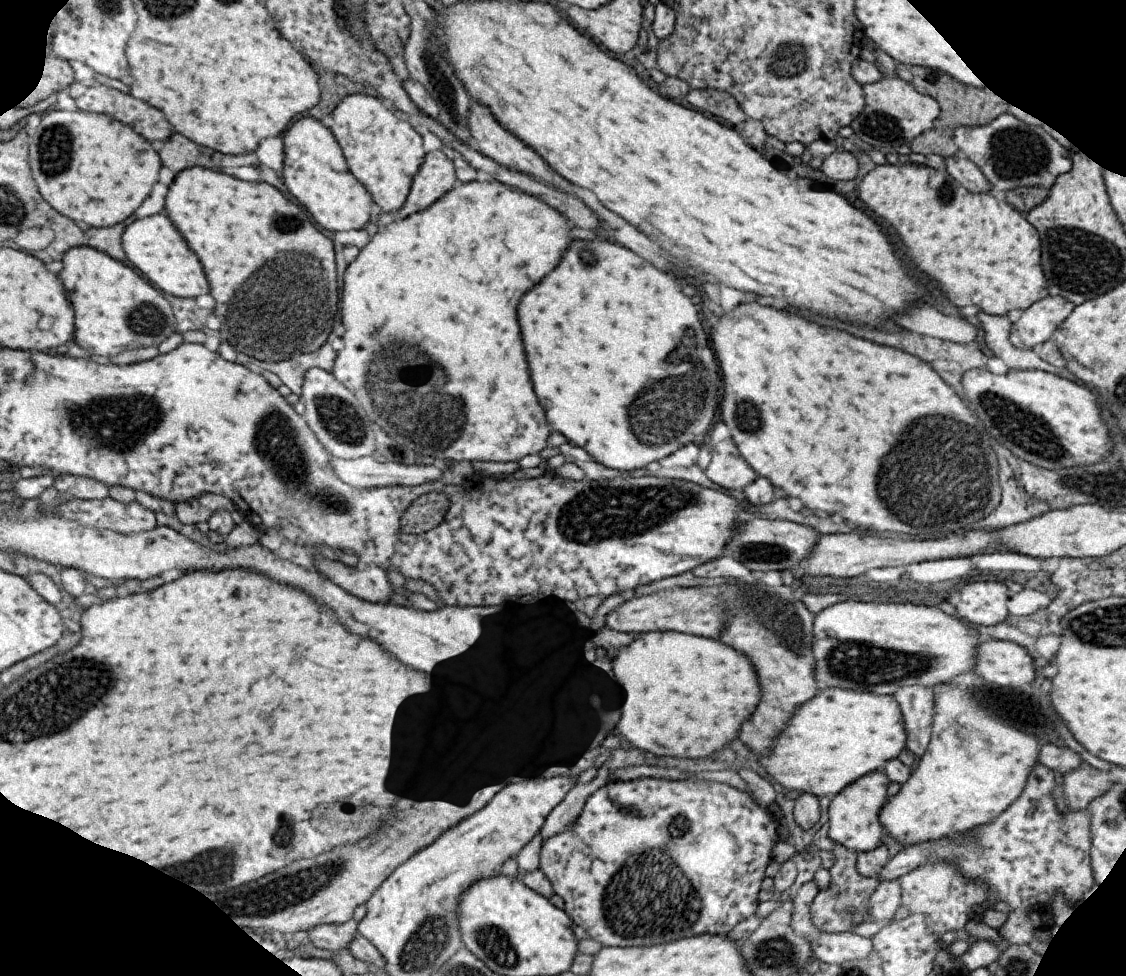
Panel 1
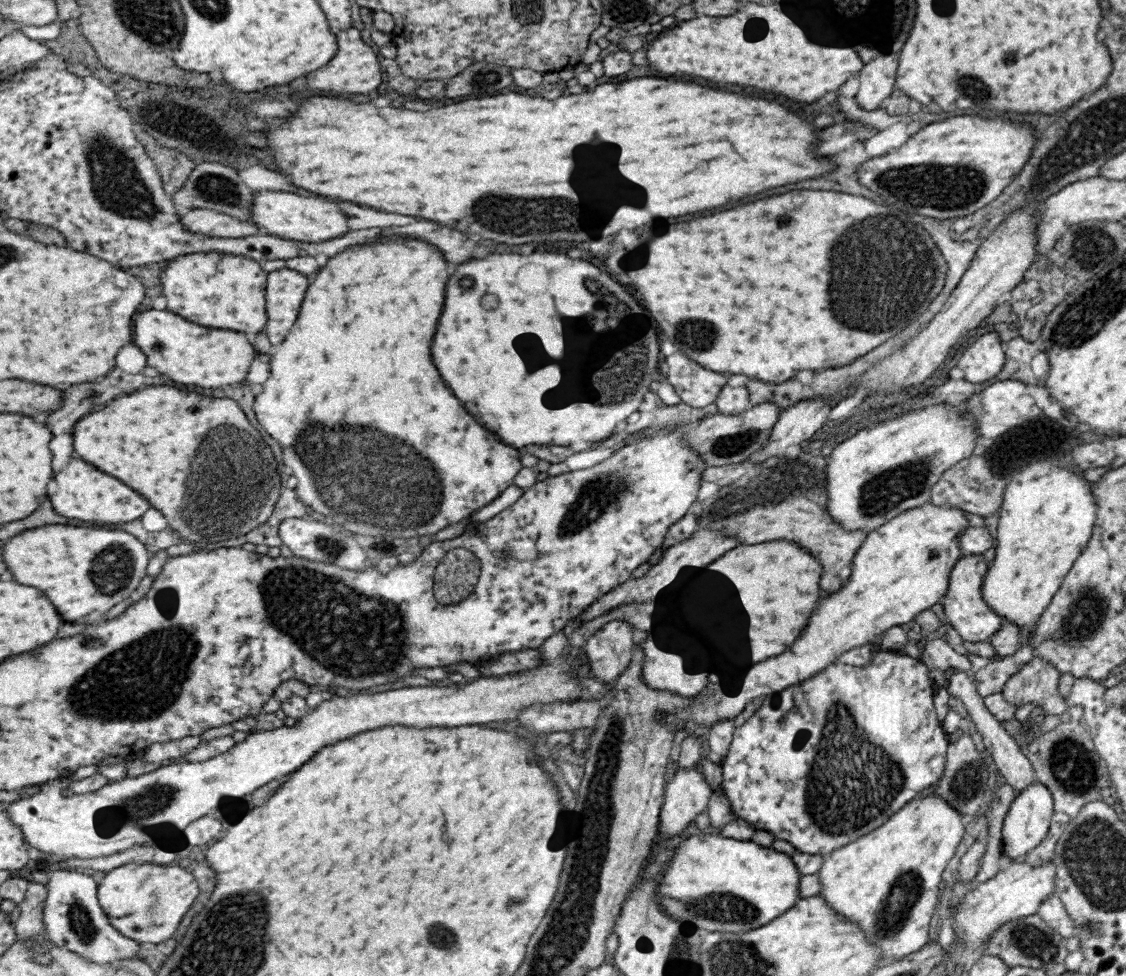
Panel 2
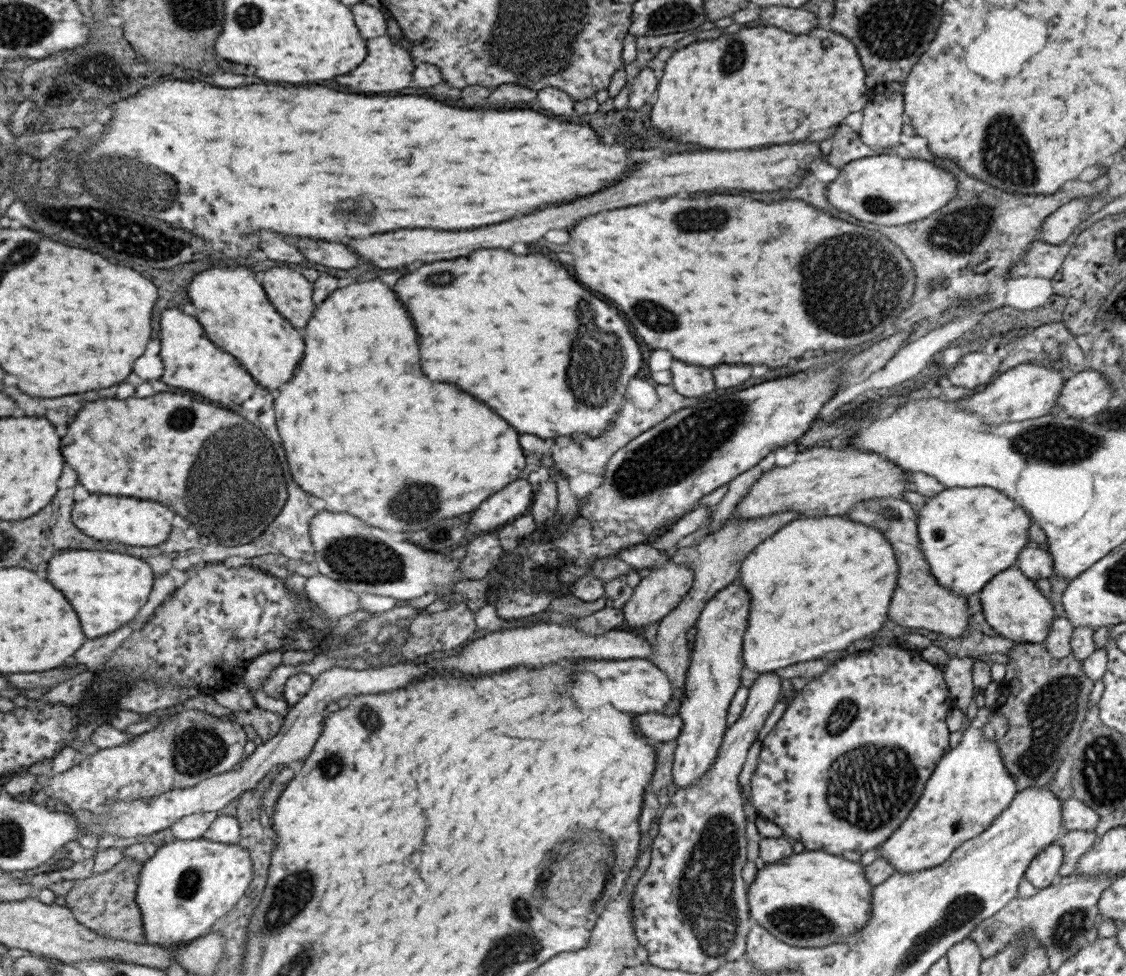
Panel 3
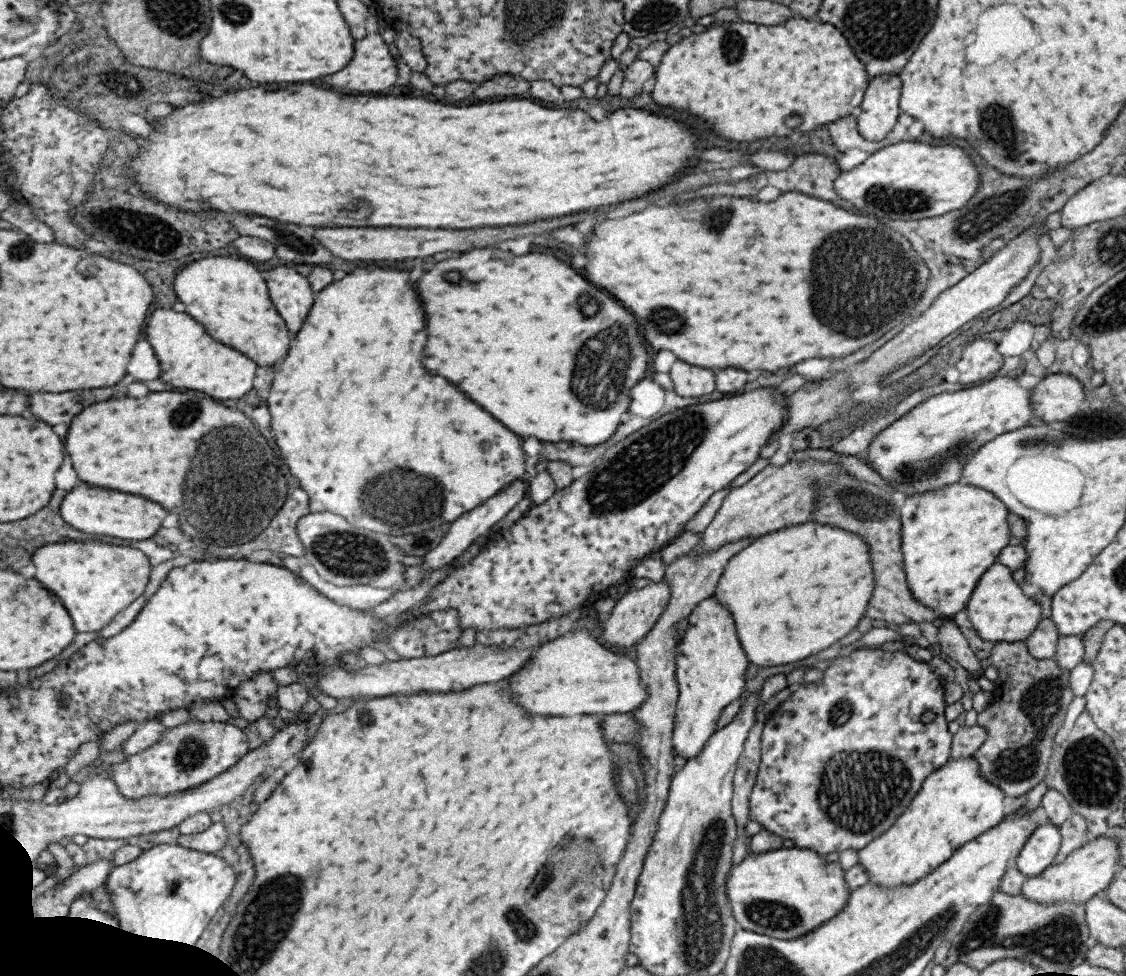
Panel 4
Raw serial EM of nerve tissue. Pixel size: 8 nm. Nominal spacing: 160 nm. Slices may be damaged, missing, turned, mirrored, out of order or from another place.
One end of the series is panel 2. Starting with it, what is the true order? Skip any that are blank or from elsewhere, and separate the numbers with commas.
2, 1, 4, 3

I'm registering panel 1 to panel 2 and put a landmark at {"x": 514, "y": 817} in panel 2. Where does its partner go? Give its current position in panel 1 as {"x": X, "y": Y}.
{"x": 346, "y": 740}

